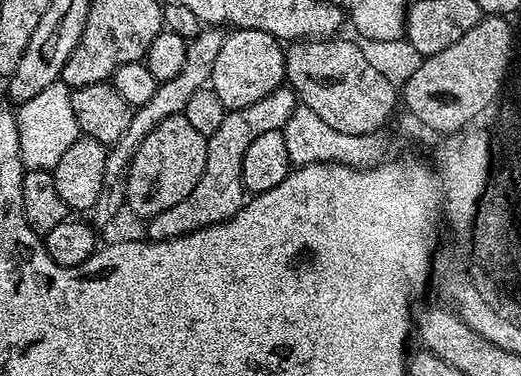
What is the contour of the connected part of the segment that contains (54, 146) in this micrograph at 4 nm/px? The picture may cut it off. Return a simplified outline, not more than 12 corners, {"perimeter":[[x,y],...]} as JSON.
{"perimeter":[[69,87],[19,103],[25,171],[51,171],[76,139]]}

